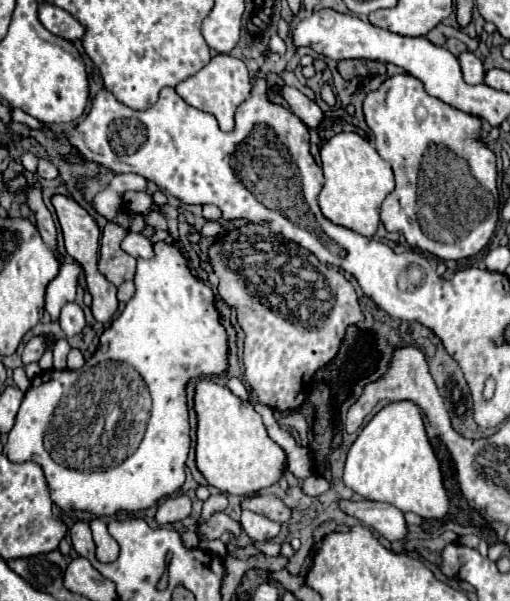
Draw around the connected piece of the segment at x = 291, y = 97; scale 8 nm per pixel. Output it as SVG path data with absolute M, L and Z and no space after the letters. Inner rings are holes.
M274 84L272 90L276 90L290 106L290 110L308 126L308 128L316 128L322 120L322 110L318 108L316 102L308 100L302 92L298 92L296 88L284 86L284 84Z

